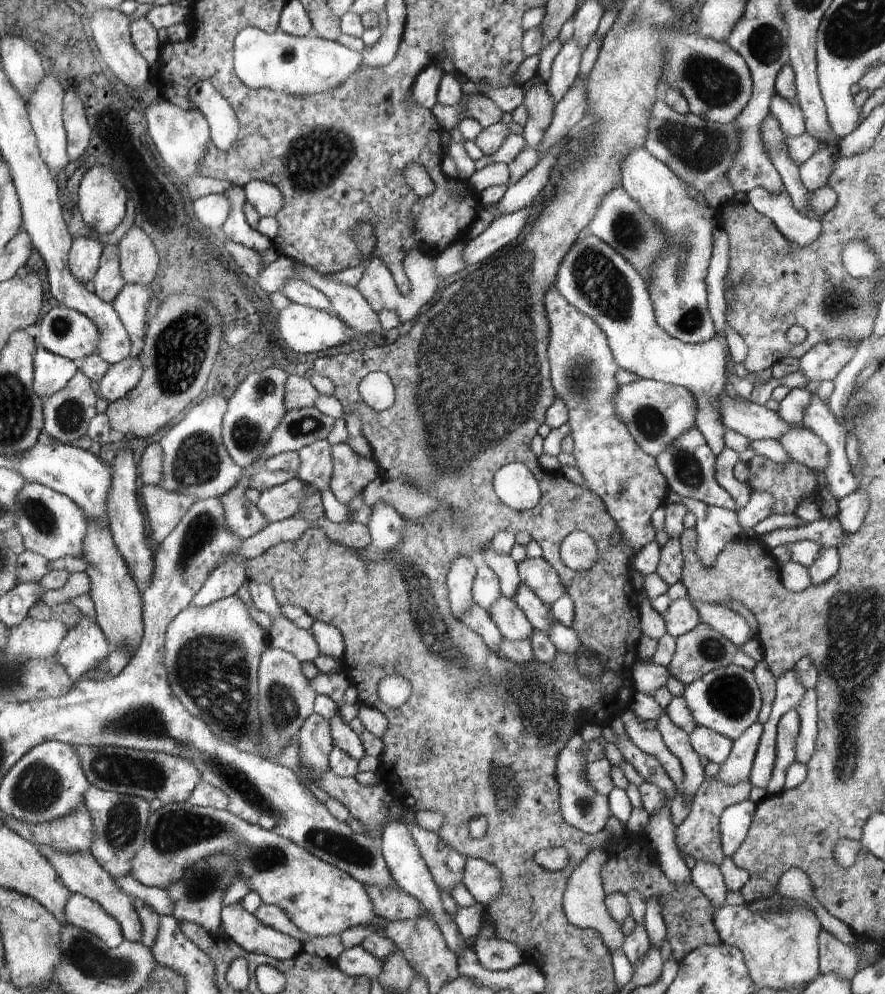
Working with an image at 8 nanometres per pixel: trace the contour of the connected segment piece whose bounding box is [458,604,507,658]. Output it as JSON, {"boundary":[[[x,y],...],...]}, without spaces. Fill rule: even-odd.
{"boundary":[[[474,604],[466,614],[462,614],[458,618],[464,626],[468,626],[470,630],[475,630],[478,636],[481,636],[486,643],[486,646],[490,647],[490,650],[494,650],[500,658],[507,658],[505,654],[500,652],[500,644],[502,644],[503,634],[498,630],[498,626],[492,622],[490,614],[484,610],[480,605]]]}

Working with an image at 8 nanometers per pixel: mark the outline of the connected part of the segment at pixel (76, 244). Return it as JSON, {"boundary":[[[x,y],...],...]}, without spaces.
{"boundary":[[[78,236],[72,238],[68,266],[74,278],[82,284],[92,282],[100,266],[103,246],[97,239]]]}

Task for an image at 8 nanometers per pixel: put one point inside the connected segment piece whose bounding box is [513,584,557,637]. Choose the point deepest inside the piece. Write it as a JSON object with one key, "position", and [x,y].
{"position":[540,615]}

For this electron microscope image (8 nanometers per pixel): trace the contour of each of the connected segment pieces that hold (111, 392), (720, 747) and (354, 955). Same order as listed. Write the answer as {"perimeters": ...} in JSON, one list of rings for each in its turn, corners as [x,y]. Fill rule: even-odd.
{"perimeters":[[[[128,356],[126,360],[110,366],[104,378],[98,382],[98,395],[110,403],[124,398],[130,390],[138,386],[141,376],[142,366],[138,362],[138,356]]],[[[696,726],[689,737],[696,754],[699,757],[704,756],[704,758],[708,758],[709,762],[716,762],[716,764],[722,764],[730,756],[734,744],[730,738],[700,726]]],[[[356,945],[349,949],[344,949],[342,954],[334,961],[338,970],[348,977],[368,977],[378,978],[382,972],[383,964],[378,962],[362,945]]]]}

